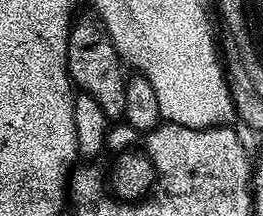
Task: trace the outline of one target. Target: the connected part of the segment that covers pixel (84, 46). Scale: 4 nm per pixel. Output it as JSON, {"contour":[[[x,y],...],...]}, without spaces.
{"contour":[[[76,19],[67,34],[67,75],[79,92],[88,92],[97,98],[98,105],[105,110],[108,118],[119,118],[125,110],[125,86],[128,82],[128,77],[123,76],[125,65],[103,25],[98,19],[90,19]]]}

